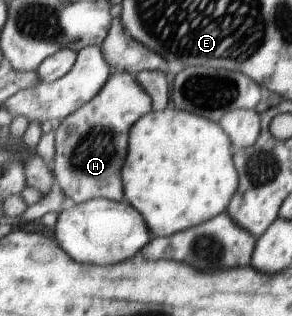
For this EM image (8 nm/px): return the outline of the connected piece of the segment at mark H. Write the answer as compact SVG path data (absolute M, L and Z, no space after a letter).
M114 72L90 102L57 123L52 169L66 196L78 204L98 197L124 201L122 168L128 156L130 130L142 116L152 111L152 97L140 86L137 76L130 72Z

